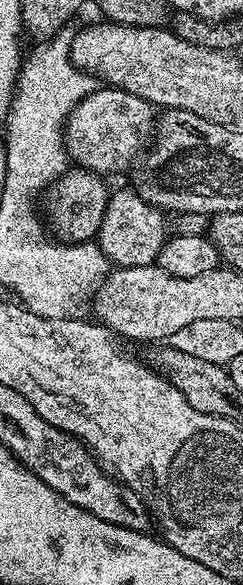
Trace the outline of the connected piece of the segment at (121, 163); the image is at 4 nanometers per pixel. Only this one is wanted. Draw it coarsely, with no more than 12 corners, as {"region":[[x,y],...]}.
{"region":[[97,87],[64,124],[69,158],[89,174],[131,166],[157,110]]}

